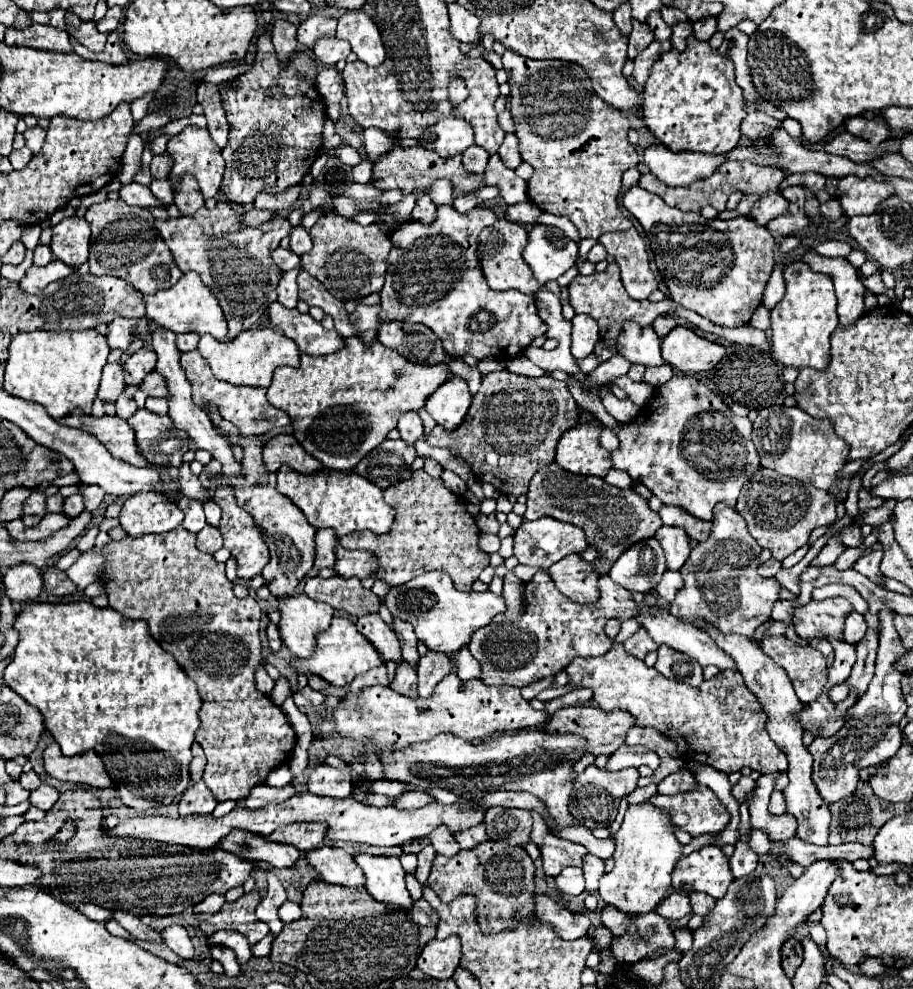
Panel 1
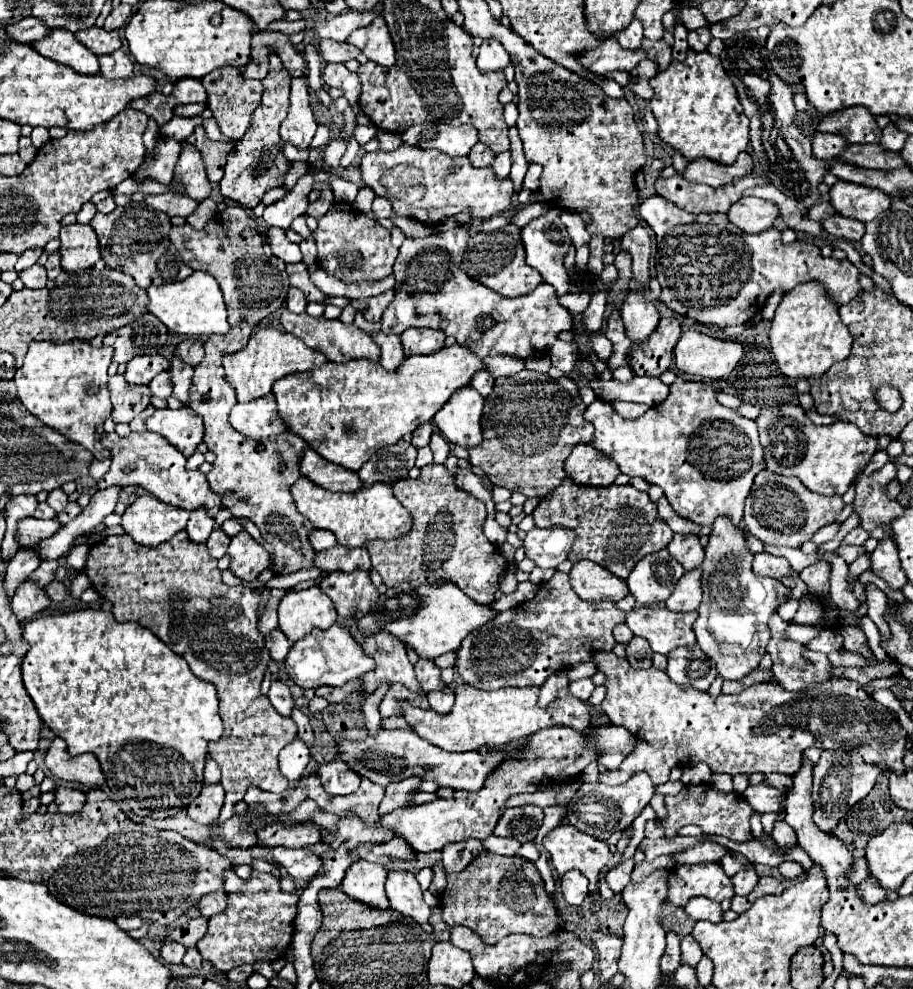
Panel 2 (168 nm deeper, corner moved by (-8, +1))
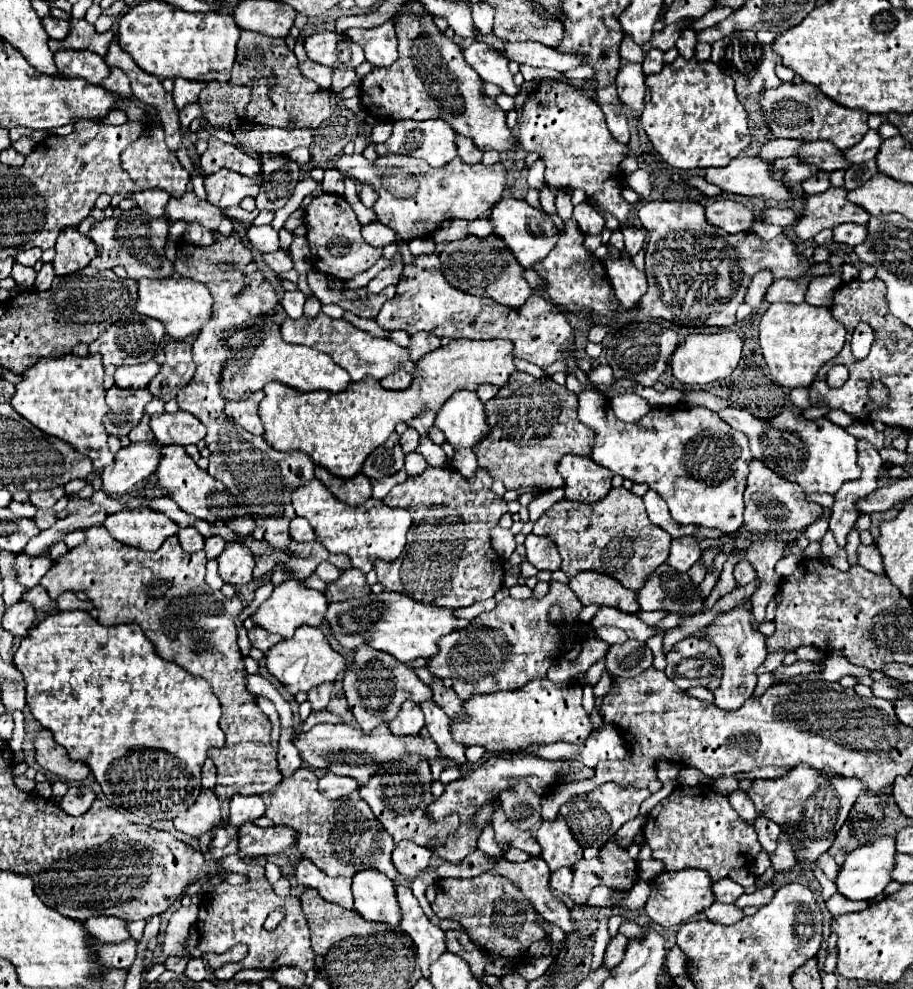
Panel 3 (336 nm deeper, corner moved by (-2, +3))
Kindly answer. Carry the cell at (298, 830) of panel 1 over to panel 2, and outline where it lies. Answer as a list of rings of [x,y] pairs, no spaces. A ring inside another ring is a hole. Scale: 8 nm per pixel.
[[[313,824],[259,830],[259,846],[305,848],[305,846],[313,846],[317,842],[321,842],[321,828],[313,826]]]

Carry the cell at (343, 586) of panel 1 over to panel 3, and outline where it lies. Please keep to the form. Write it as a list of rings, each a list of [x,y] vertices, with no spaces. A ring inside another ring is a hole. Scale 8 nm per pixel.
[[[345,570],[341,578],[327,588],[327,602],[341,602],[349,598],[363,598],[371,592],[371,586],[365,580],[361,570]]]

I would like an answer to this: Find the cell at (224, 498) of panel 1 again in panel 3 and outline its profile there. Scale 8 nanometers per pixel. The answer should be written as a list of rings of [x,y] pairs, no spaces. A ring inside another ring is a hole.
[[[229,542],[221,556],[217,558],[217,564],[219,576],[227,584],[241,586],[253,578],[251,572],[255,568],[255,558],[253,554],[249,554],[247,546],[241,546],[241,542]]]

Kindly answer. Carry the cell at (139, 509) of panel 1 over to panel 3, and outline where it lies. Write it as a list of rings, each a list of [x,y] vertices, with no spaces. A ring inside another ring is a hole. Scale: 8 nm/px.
[[[149,506],[123,508],[107,516],[103,526],[117,542],[145,552],[159,550],[165,538],[179,532],[179,526],[173,520]]]

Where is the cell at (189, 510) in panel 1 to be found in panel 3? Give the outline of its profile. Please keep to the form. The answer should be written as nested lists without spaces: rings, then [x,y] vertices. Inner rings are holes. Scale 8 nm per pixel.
[[[181,528],[181,530],[177,532],[177,538],[179,538],[181,548],[183,548],[187,554],[199,552],[199,550],[203,548],[203,536],[201,536],[195,528]]]

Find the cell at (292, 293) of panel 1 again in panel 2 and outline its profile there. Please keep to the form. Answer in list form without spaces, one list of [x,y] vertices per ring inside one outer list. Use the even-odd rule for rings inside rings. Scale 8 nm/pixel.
[[[289,288],[289,294],[287,294],[287,308],[295,314],[301,314],[305,312],[305,306],[307,306],[307,300],[305,300],[305,294],[299,290],[299,288]]]

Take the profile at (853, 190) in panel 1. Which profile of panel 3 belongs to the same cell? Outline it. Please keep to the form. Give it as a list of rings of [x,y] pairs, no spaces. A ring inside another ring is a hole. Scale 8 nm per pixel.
[[[829,188],[823,194],[807,196],[803,214],[795,222],[795,234],[801,242],[813,240],[821,230],[835,228],[845,222],[855,222],[865,226],[869,222],[869,212],[861,210],[857,204],[849,204],[845,198],[845,188]]]

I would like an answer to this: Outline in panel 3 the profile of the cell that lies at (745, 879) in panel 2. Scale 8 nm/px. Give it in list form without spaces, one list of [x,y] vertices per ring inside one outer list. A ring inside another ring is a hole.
[[[723,878],[721,882],[715,882],[711,888],[713,888],[715,902],[725,902],[725,904],[733,904],[743,894],[743,888],[731,878]]]

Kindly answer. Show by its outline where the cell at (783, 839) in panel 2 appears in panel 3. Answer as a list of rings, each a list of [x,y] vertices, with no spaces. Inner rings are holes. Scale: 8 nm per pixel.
[[[781,834],[781,838],[779,838],[779,848],[777,848],[777,852],[773,854],[771,862],[773,862],[773,870],[775,870],[775,872],[789,870],[789,868],[793,868],[793,866],[797,864],[793,852],[789,850],[789,842],[785,842],[785,834]]]

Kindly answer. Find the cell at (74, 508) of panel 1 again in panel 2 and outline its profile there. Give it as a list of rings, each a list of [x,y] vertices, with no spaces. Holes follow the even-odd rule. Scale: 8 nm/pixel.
[[[69,502],[69,504],[67,504],[67,508],[65,508],[63,512],[59,512],[59,514],[57,514],[57,518],[59,518],[59,522],[61,522],[61,524],[67,524],[67,522],[75,520],[79,514],[81,514],[81,506],[79,506],[77,502]]]

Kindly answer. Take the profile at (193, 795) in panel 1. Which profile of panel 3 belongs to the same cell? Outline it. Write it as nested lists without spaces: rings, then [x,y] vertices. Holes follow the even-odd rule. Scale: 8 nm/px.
[[[201,790],[201,796],[197,798],[197,802],[173,820],[179,832],[185,832],[195,838],[209,832],[217,822],[221,822],[221,814],[219,814],[219,802],[213,790]]]

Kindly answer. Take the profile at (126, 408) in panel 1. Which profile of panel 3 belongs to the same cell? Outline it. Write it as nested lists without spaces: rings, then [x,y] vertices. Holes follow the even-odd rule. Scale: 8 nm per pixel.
[[[145,414],[141,420],[143,420],[143,422],[139,422],[139,426],[135,426],[135,428],[129,432],[129,440],[131,440],[131,442],[141,442],[141,440],[153,440],[153,438],[155,438],[155,434],[153,434],[151,428],[149,428],[149,416]]]

